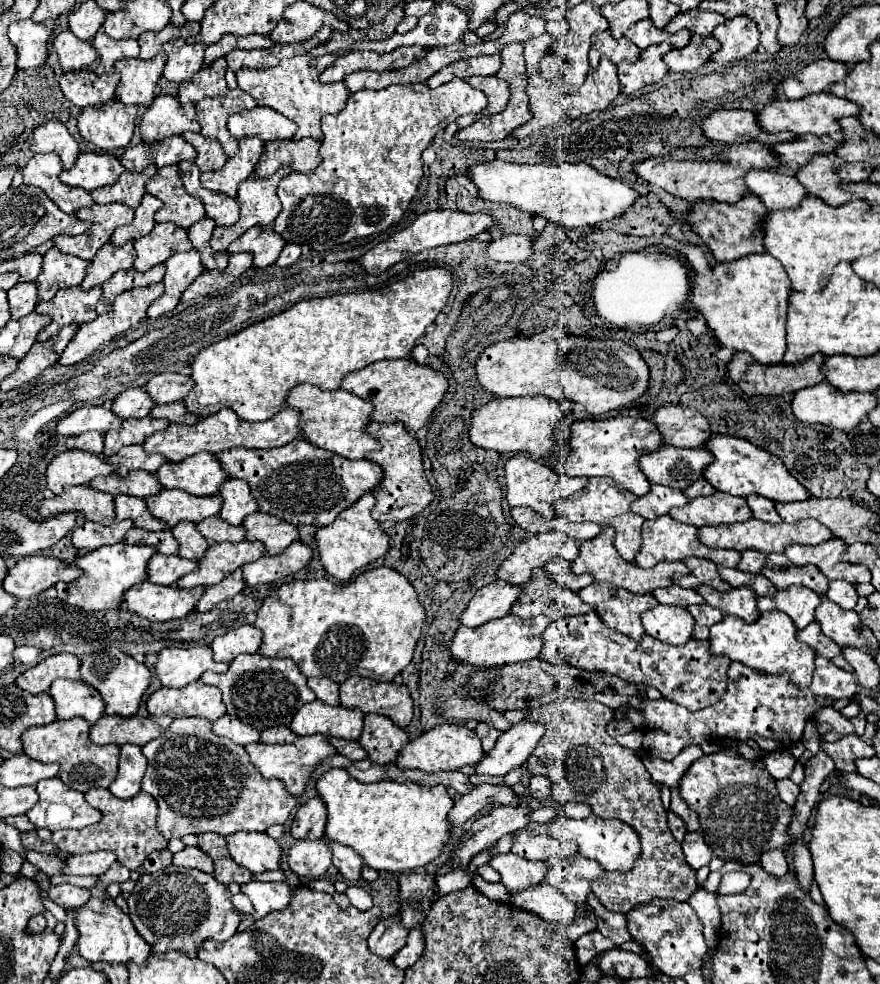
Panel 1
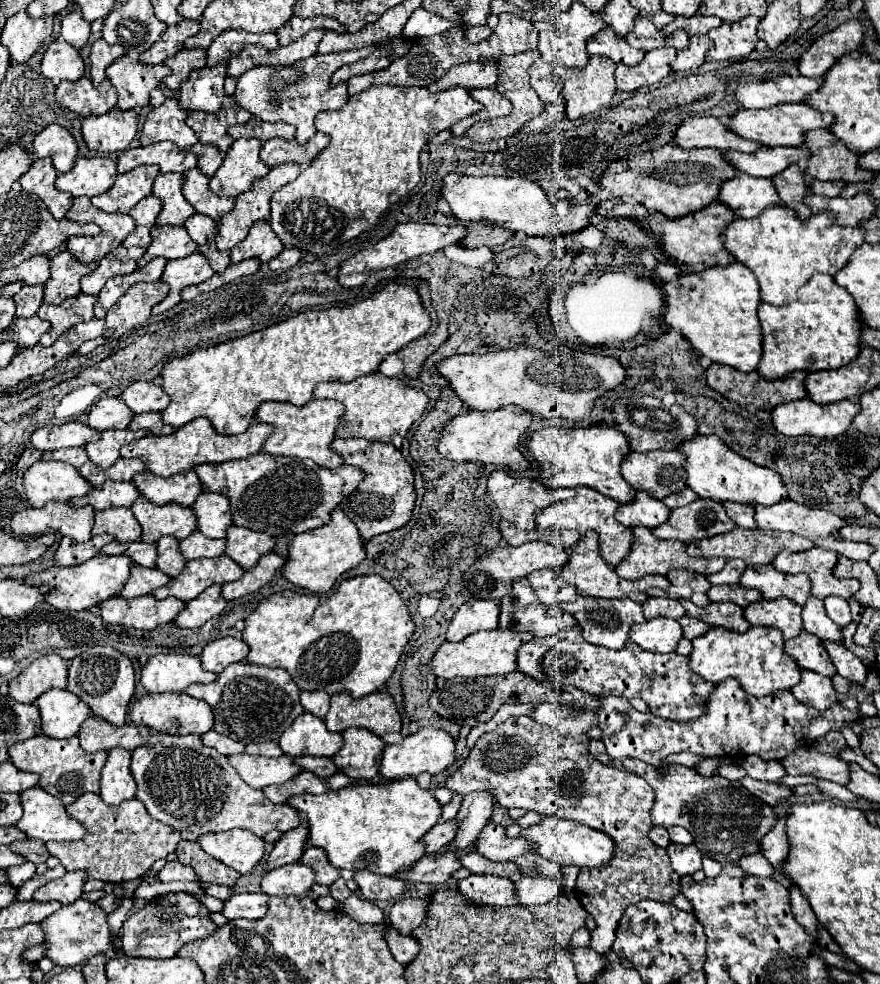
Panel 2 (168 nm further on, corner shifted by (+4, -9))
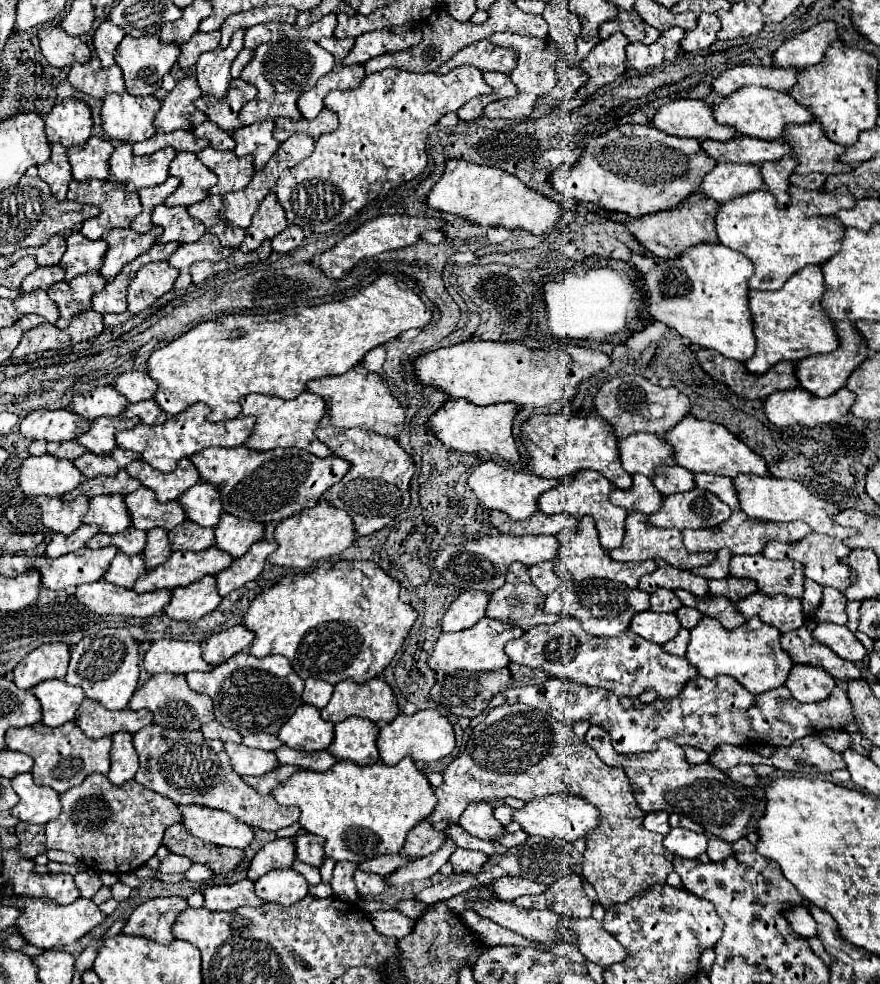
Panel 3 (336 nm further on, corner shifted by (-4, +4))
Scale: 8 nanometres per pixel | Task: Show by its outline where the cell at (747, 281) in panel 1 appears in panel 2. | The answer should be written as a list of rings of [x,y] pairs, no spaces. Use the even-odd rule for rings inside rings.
[[[730,263],[726,267],[708,267],[700,273],[686,273],[678,275],[672,281],[666,281],[662,285],[664,295],[664,323],[676,331],[680,331],[690,345],[700,351],[700,355],[712,359],[714,363],[722,363],[728,367],[734,367],[738,371],[754,371],[758,367],[760,355],[762,355],[762,339],[760,339],[760,325],[756,307],[760,305],[760,289],[756,283],[756,277],[748,267],[742,263]]]

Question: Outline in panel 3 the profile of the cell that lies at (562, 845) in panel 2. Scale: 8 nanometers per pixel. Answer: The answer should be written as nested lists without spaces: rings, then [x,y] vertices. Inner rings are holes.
[[[552,794],[546,798],[536,798],[536,800],[526,802],[524,808],[514,810],[512,820],[518,822],[522,826],[522,830],[530,836],[544,836],[548,840],[560,838],[564,842],[574,842],[578,838],[586,838],[588,832],[596,830],[596,826],[600,824],[600,812],[578,796]]]

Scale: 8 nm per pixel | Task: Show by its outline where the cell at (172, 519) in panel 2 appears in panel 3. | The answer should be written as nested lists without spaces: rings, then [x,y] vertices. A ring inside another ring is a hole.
[[[140,486],[136,492],[128,494],[126,506],[132,514],[134,528],[140,530],[152,530],[156,526],[164,530],[172,530],[188,520],[178,500],[158,502],[152,490],[148,490],[146,486]]]

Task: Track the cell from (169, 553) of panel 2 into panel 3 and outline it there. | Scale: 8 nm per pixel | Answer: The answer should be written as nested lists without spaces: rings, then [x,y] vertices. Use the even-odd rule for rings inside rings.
[[[160,528],[148,530],[148,544],[144,548],[146,564],[150,568],[156,568],[164,560],[168,560],[168,554],[172,554],[172,548],[170,548],[170,542],[168,542],[168,532],[164,532]]]

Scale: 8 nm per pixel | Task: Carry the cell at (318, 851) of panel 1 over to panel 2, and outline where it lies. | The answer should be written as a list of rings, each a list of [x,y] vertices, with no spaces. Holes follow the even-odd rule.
[[[290,863],[284,867],[276,867],[276,871],[270,871],[262,877],[260,889],[264,895],[274,897],[288,897],[288,895],[308,895],[310,887],[314,885],[314,875],[310,867],[304,867],[302,863]]]

